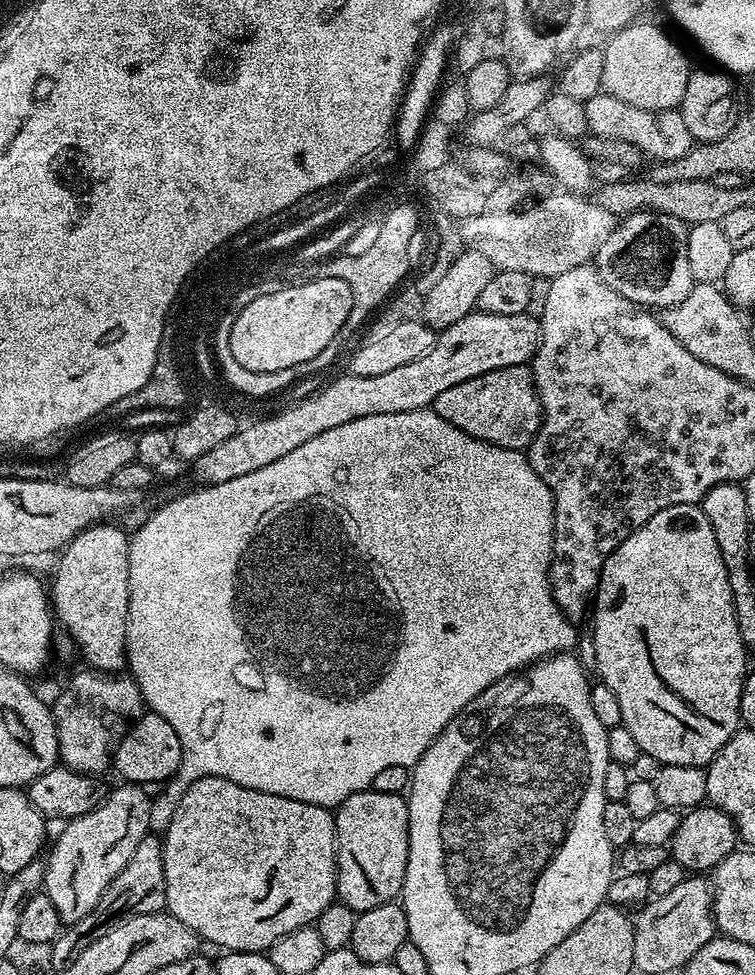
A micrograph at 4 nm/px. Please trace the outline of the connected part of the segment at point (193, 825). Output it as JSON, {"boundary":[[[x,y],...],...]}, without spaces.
{"boundary":[[[207,776],[198,778],[189,788],[184,789],[182,802],[167,817],[168,828],[162,833],[164,845],[164,869],[166,870],[166,908],[178,922],[186,922],[190,930],[201,941],[217,944],[220,950],[230,952],[264,952],[278,938],[298,930],[315,925],[318,914],[326,910],[337,899],[336,894],[336,818],[329,809],[282,798],[278,794],[266,794],[238,786],[226,778]]]}

